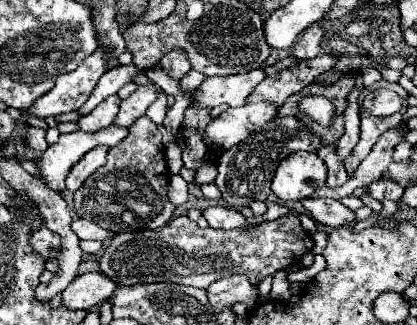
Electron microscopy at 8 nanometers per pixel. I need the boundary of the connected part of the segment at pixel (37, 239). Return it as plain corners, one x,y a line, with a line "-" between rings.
40,226
40,230
32,232
30,242
32,242
32,250
40,252
42,258
48,258
50,252
54,252
54,250
60,246
62,238
60,238
60,234
48,230
46,226

